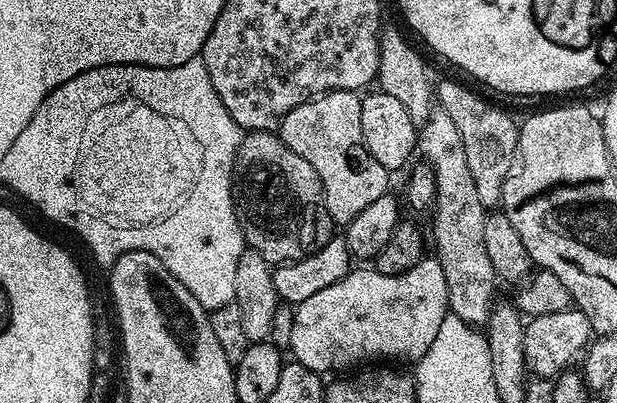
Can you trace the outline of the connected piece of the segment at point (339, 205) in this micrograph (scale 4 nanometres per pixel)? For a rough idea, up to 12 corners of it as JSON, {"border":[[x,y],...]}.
{"border":[[361,97],[301,103],[277,132],[313,163],[346,227],[388,192],[363,142]]}

